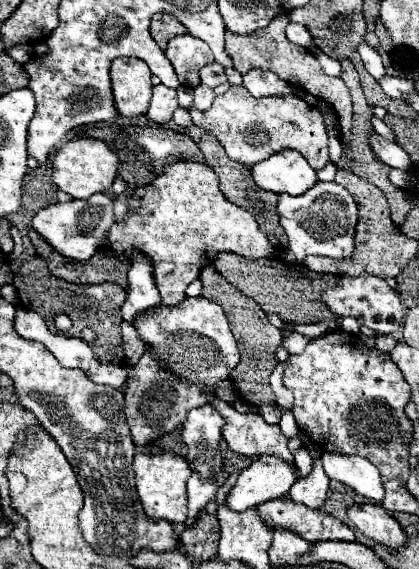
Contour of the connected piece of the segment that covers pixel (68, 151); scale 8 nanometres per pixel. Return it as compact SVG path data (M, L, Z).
M76 138L66 142L56 152L52 162L52 180L58 186L58 190L78 200L86 200L96 192L110 190L116 174L118 174L118 156L102 140L96 138Z

